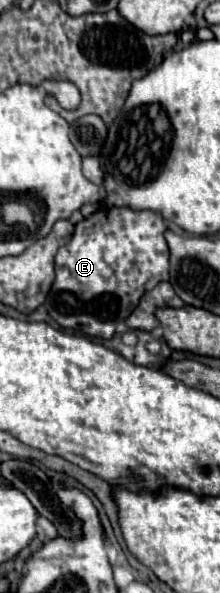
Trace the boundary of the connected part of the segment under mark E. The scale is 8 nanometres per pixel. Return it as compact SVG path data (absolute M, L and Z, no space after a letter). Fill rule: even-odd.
M126 206L102 210L78 222L72 240L56 254L56 280L44 302L48 314L64 328L76 328L94 338L112 338L116 324L130 316L140 296L158 282L168 280L168 244L164 240L164 230L166 222L158 212L132 210Z

